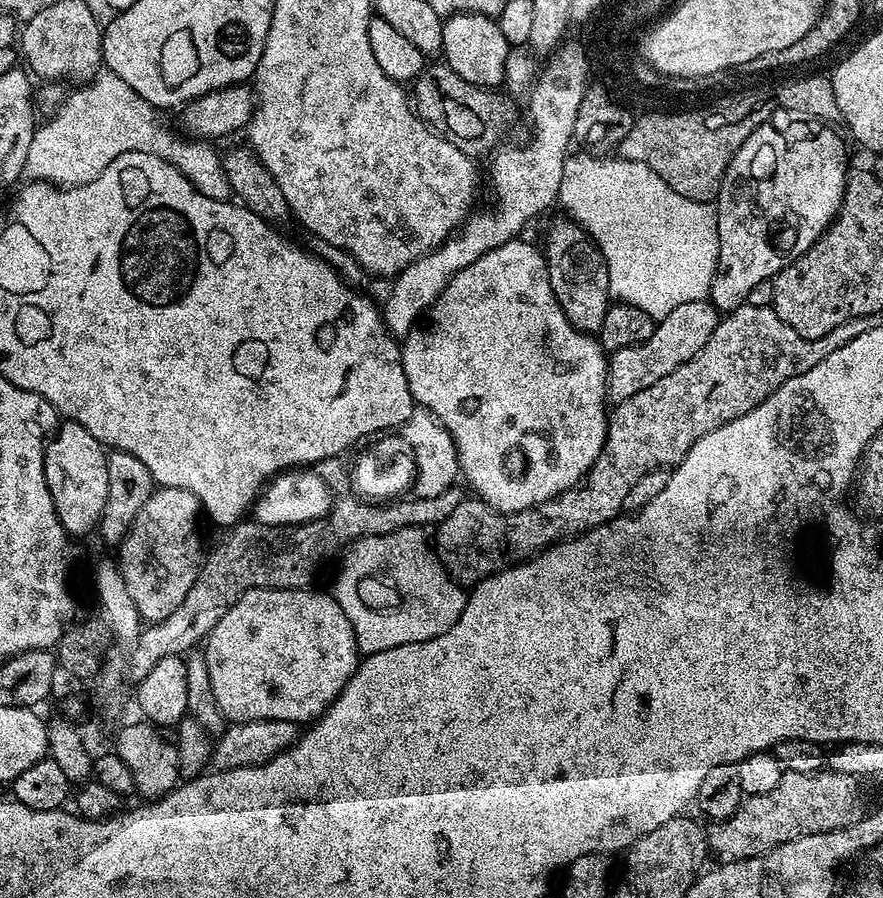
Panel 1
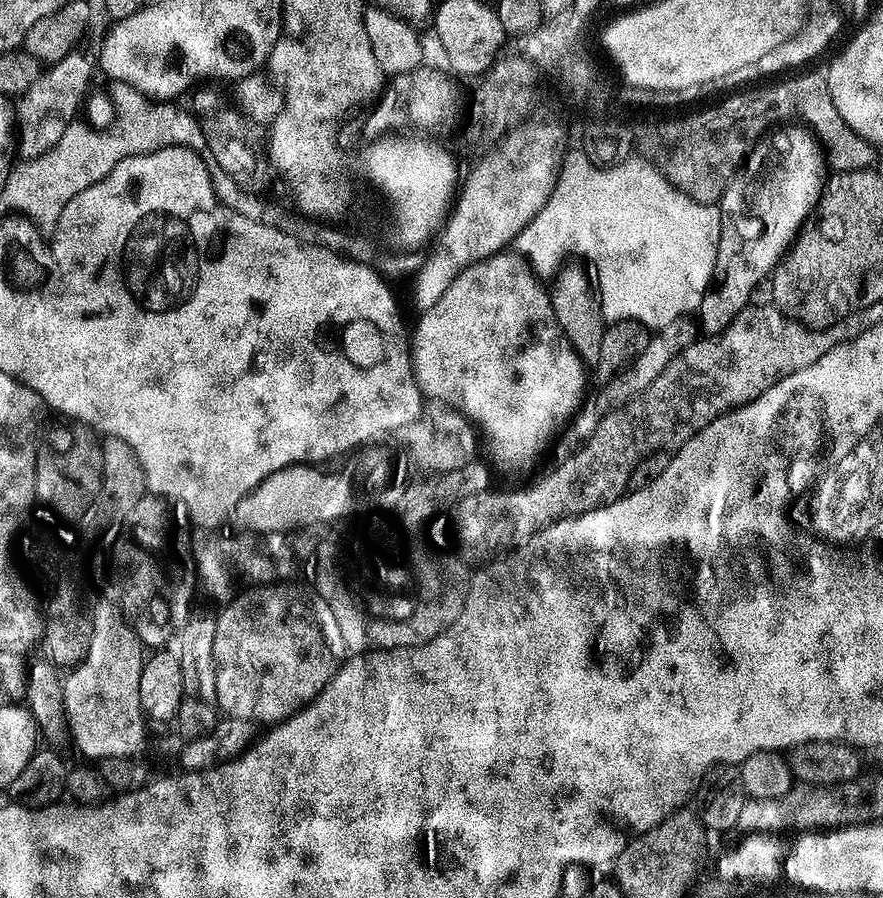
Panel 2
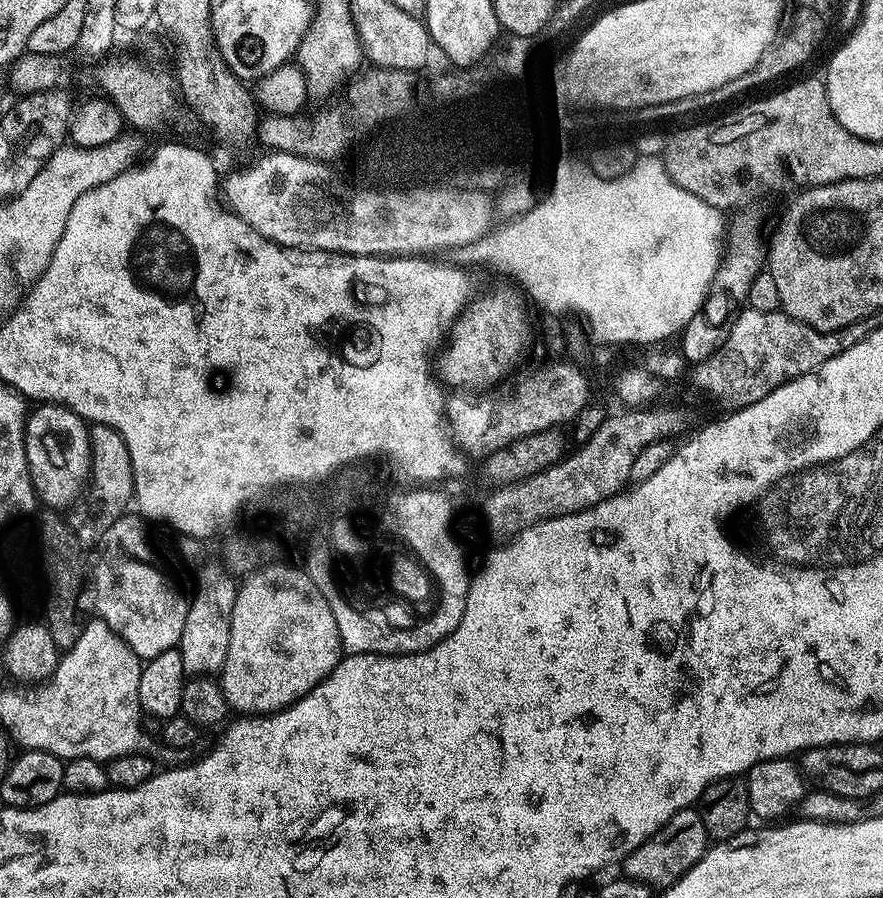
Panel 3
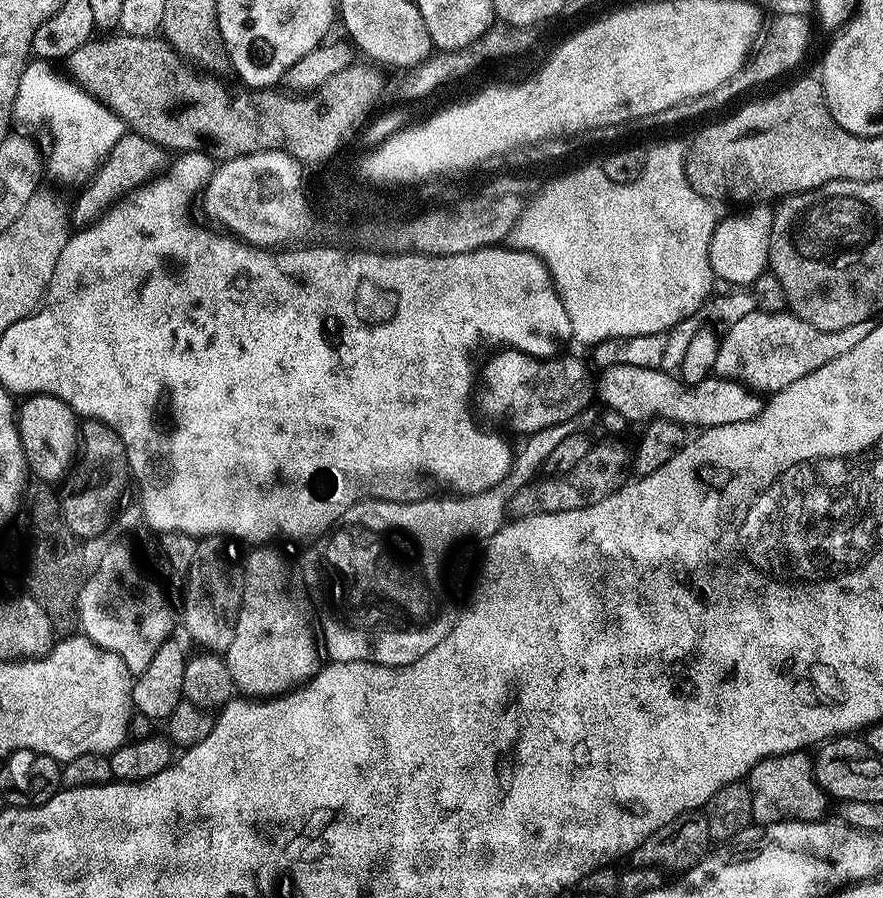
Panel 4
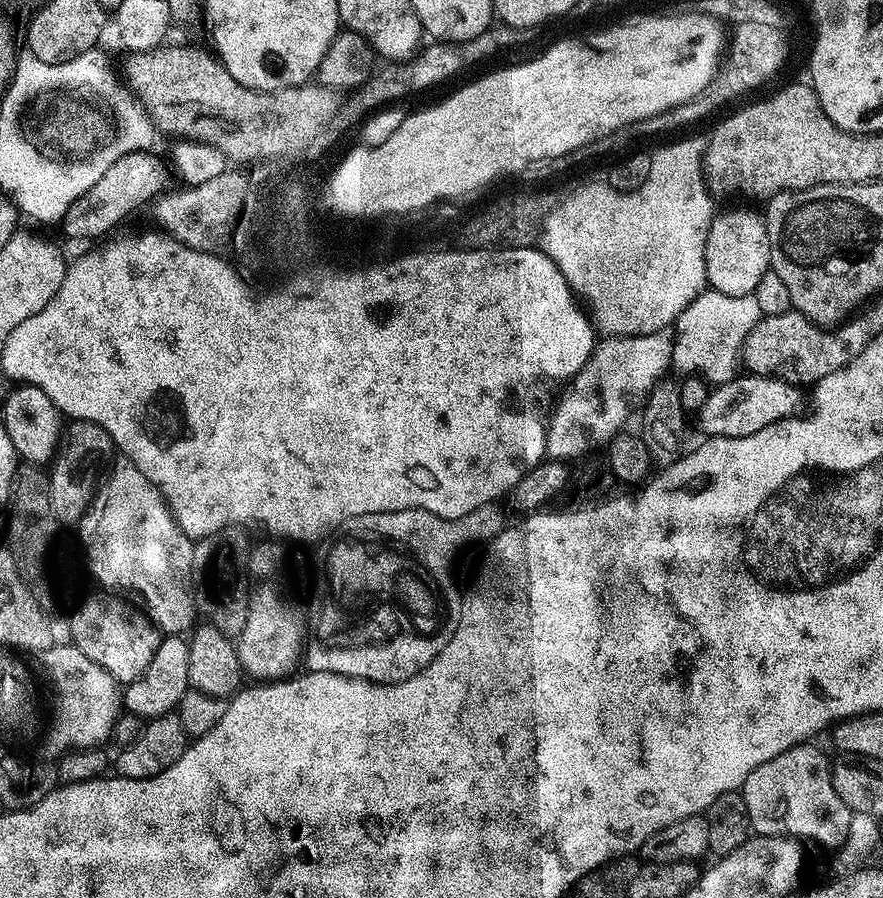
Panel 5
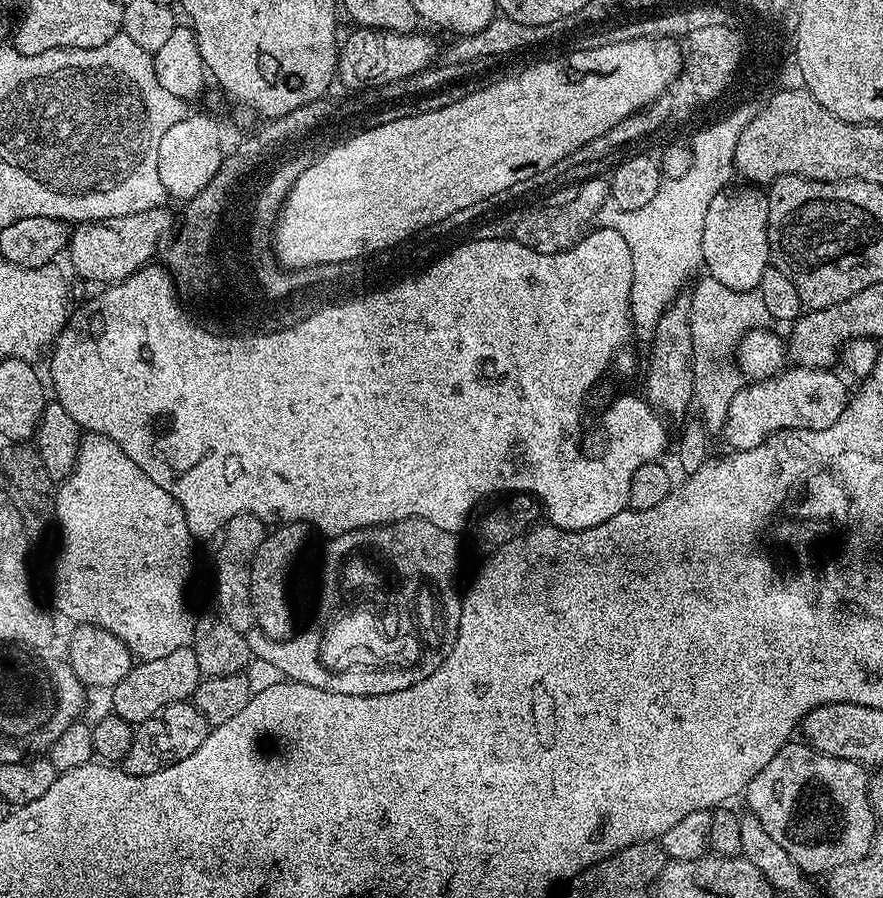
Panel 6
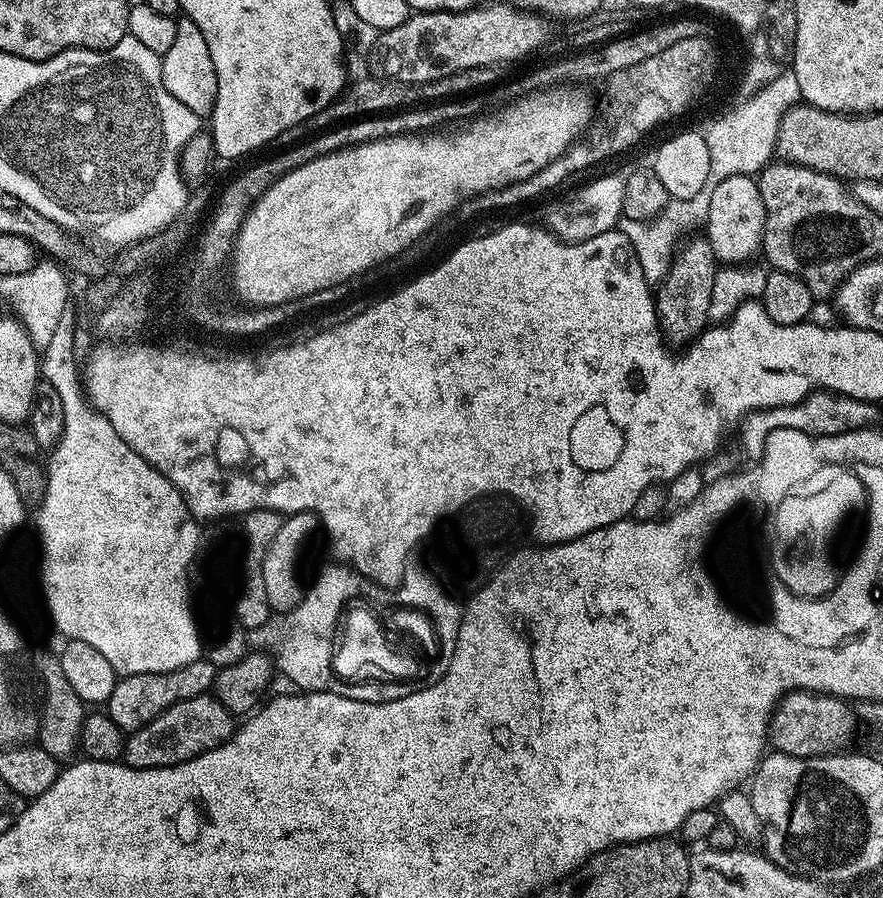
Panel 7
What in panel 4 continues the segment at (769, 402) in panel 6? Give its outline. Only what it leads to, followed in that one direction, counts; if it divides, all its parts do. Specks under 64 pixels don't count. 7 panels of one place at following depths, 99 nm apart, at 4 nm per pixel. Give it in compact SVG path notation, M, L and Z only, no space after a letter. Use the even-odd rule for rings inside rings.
M614 365L603 369L600 396L607 410L617 411L627 422L649 422L660 417L681 426L697 424L703 430L714 426L746 423L764 412L766 404L761 393L739 381L711 376L702 382L686 385L679 377L660 368Z

